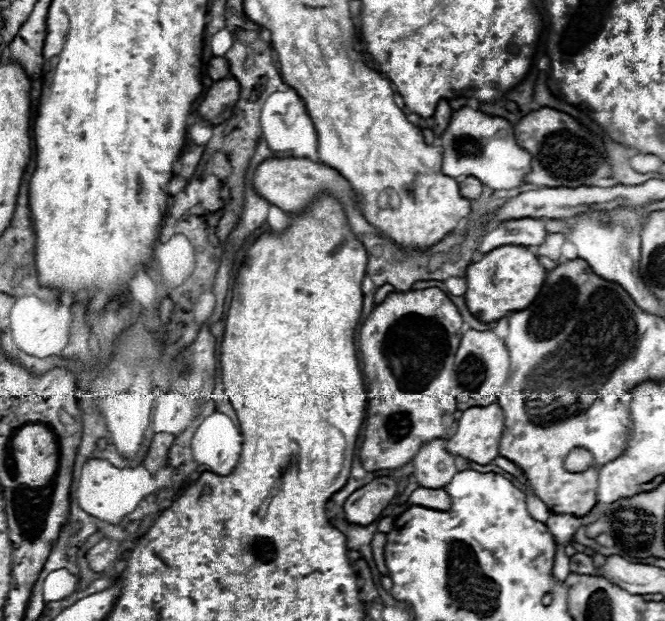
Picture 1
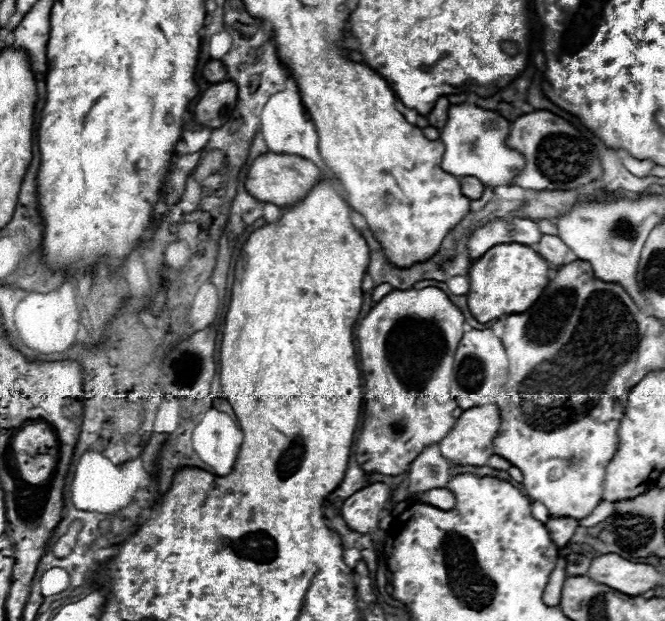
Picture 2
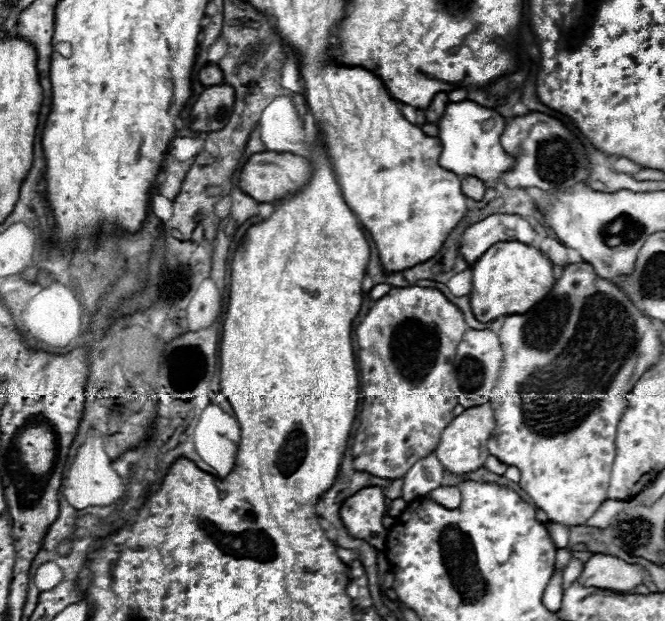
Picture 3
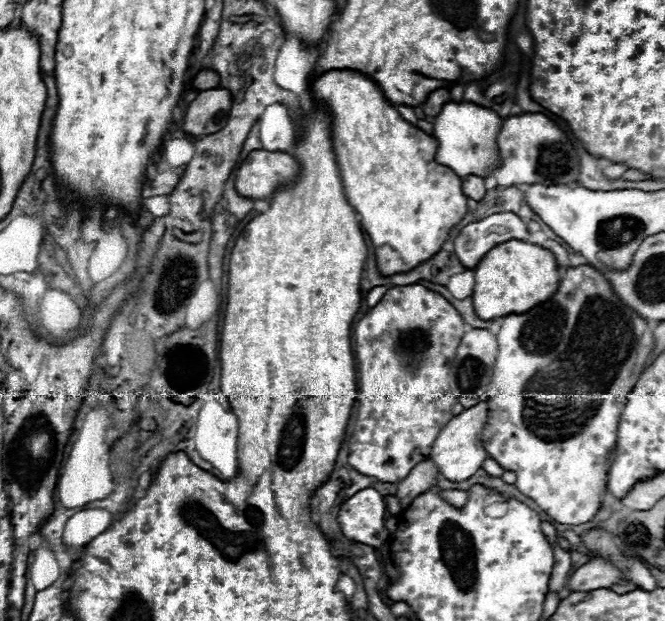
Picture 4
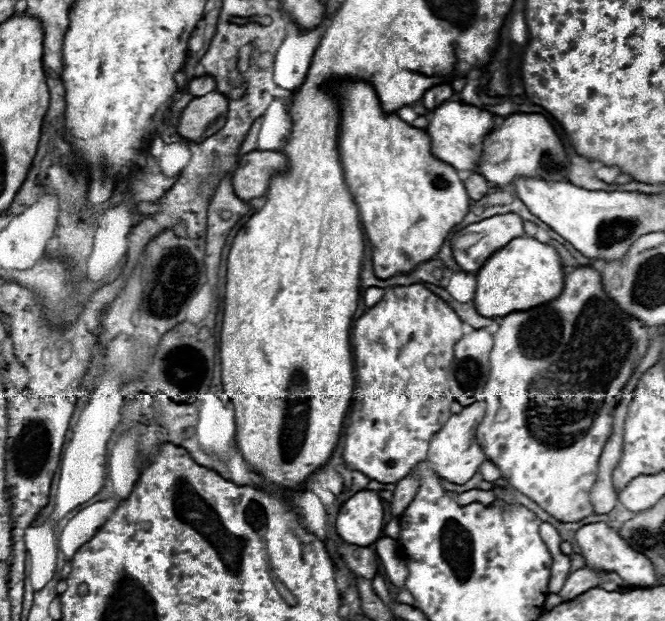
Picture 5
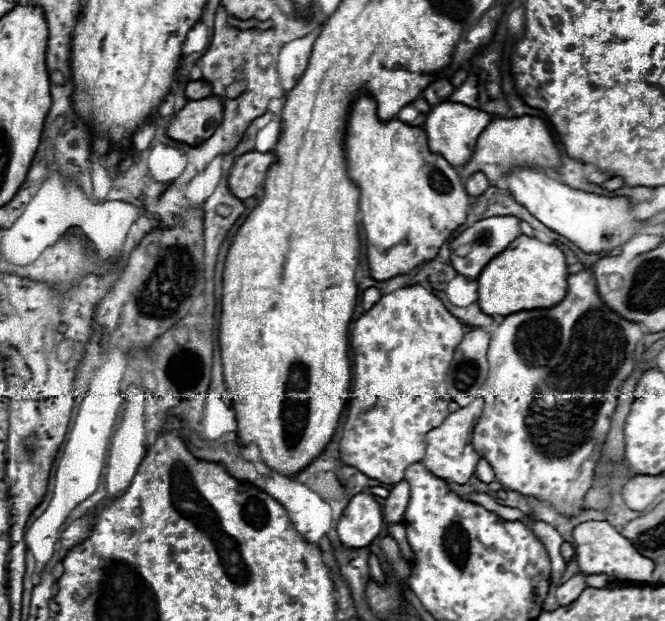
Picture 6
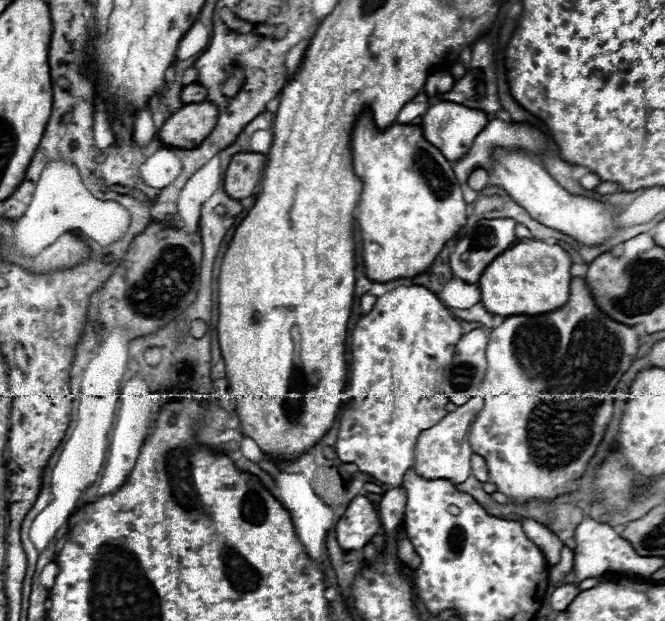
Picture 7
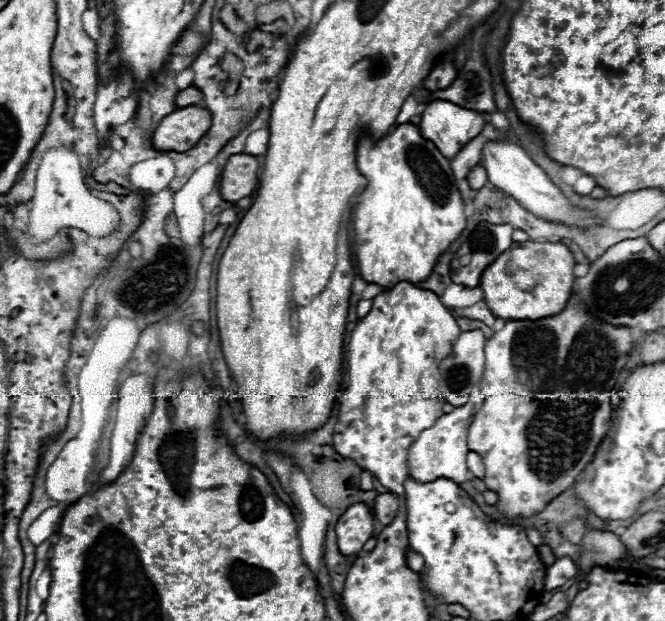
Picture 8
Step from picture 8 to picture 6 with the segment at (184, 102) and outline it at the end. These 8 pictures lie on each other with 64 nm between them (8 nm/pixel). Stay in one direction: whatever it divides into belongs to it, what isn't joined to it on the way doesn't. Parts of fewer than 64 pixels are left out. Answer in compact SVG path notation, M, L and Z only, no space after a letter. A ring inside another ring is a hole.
M190 80L186 84L186 98L188 100L200 100L212 94L210 84L206 84L206 80Z

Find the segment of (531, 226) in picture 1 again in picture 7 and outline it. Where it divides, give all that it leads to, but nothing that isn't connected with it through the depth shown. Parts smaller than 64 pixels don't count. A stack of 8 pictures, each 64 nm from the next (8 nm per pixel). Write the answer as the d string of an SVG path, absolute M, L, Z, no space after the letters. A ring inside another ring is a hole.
M492 218L478 220L476 226L456 244L456 250L450 254L450 268L454 278L462 278L468 284L476 284L484 268L502 254L516 240L516 222L512 218Z

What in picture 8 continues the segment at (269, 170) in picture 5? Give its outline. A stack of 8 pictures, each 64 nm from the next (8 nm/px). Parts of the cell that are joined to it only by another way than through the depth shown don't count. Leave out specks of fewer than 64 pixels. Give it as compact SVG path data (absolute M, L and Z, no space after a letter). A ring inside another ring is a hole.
M250 154L230 156L220 180L222 198L236 202L244 196L250 196L258 186L258 170L260 170L260 162L256 156Z

